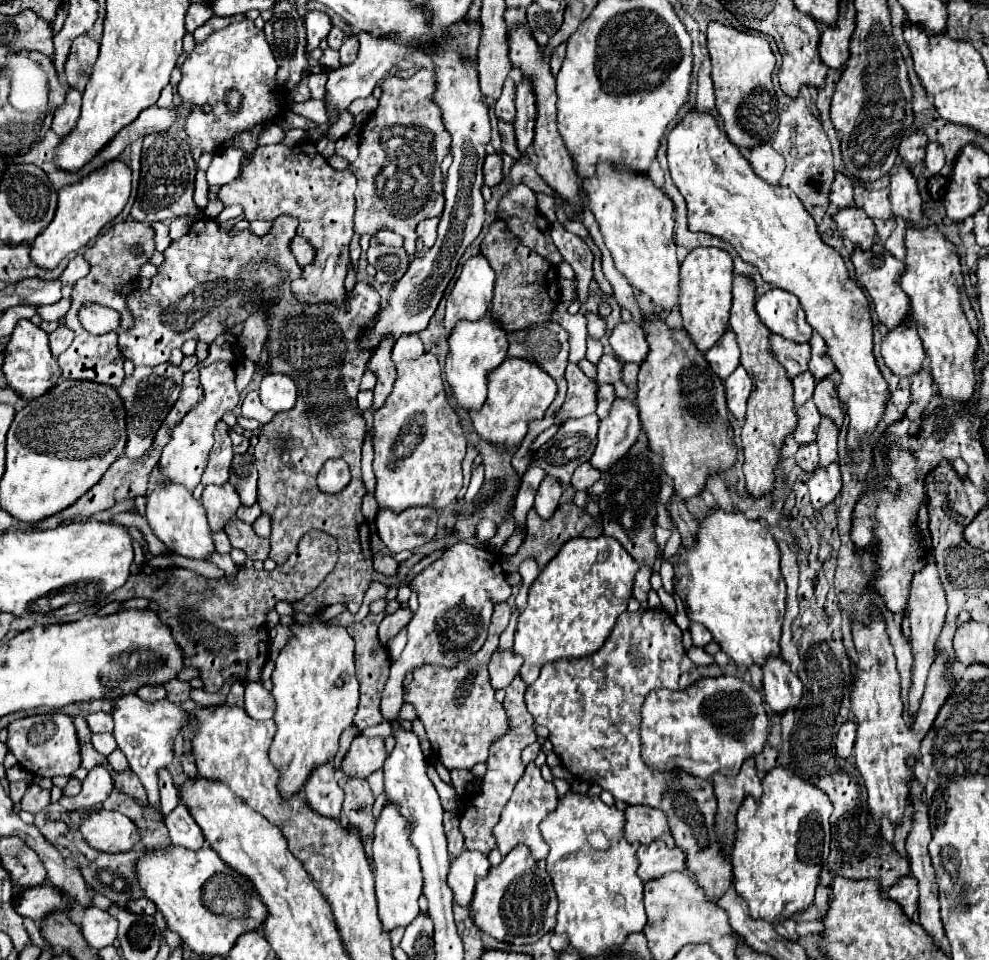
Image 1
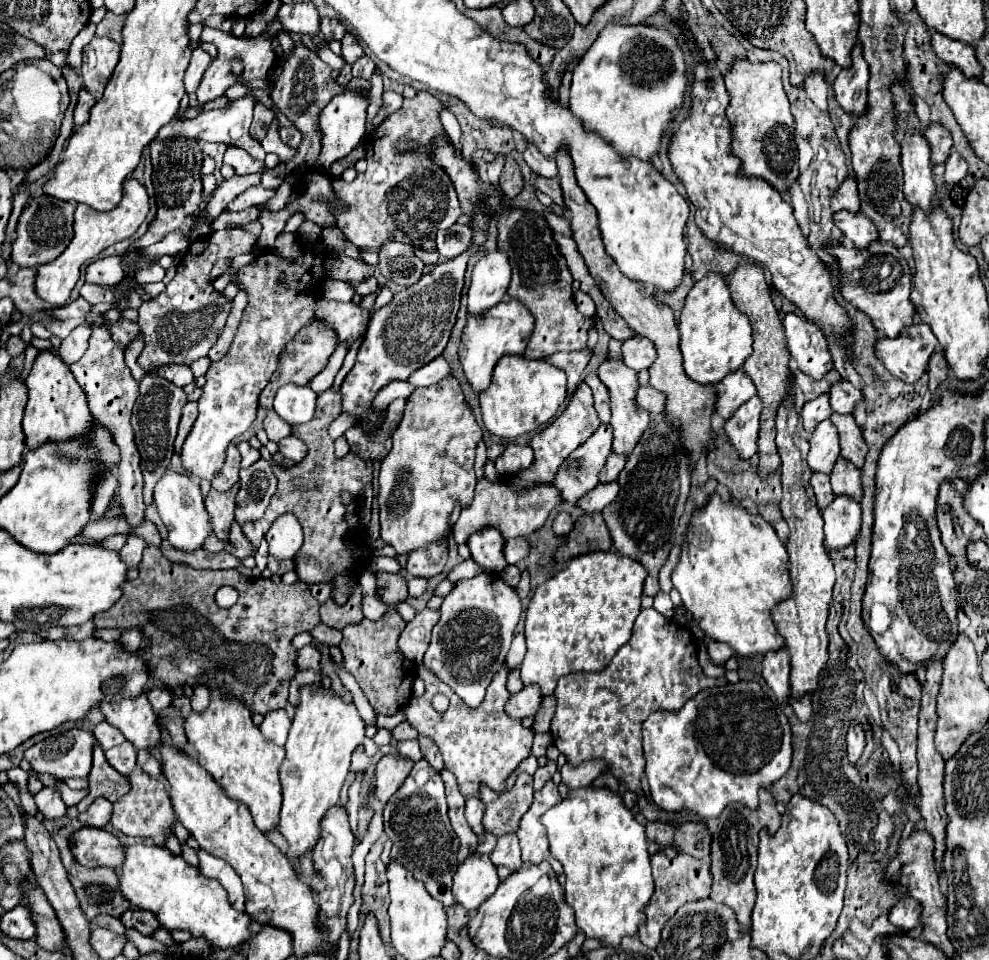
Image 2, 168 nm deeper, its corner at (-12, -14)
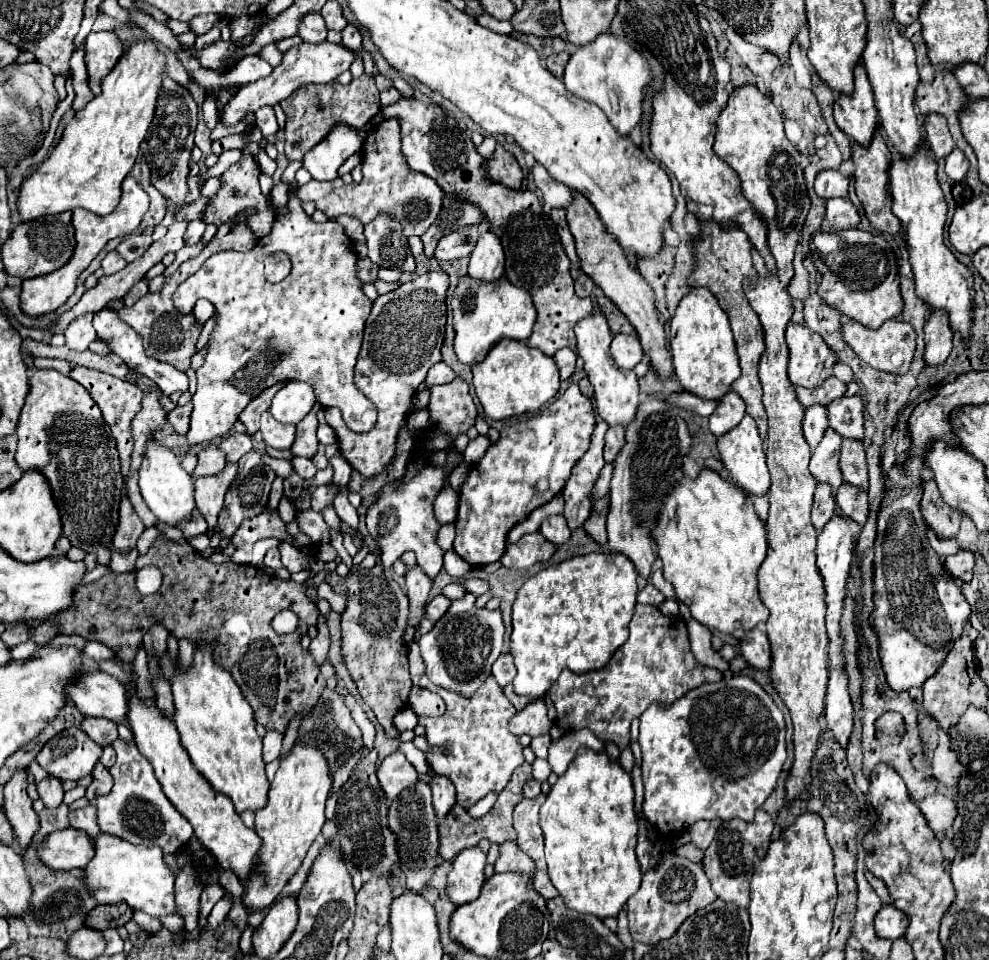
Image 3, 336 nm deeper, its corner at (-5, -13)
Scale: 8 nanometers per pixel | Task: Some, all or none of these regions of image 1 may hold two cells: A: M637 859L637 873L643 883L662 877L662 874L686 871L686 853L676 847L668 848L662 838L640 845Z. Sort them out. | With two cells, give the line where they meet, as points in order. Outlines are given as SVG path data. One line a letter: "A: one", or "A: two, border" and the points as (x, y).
A: one

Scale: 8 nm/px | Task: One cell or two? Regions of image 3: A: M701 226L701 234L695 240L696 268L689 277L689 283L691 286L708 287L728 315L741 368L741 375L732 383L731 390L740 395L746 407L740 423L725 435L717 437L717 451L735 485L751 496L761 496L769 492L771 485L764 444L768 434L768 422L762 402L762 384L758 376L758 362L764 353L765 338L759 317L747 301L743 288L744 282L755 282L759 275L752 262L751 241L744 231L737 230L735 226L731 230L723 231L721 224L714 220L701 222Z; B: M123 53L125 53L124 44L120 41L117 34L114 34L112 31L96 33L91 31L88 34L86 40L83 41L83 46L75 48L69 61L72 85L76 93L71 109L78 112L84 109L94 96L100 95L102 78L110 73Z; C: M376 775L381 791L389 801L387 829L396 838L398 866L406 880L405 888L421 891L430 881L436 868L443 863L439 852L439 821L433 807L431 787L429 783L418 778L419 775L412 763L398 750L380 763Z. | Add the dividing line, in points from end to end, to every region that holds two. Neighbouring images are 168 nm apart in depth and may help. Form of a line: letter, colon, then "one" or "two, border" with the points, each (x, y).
A: two, border (745, 414), (748, 413), (752, 417), (759, 436), (763, 440)
B: two, border (83, 46), (83, 60), (87, 82), (94, 95)
C: two, border (417, 777), (410, 786), (405, 787), (389, 801)

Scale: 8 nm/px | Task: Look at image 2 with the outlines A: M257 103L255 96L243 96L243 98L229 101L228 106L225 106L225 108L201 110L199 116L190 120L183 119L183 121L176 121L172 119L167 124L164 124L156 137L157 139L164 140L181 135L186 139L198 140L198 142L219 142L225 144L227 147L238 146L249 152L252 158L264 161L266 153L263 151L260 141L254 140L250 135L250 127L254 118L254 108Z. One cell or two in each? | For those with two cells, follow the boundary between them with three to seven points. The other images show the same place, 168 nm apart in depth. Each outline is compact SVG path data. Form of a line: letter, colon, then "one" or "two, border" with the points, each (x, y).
A: one

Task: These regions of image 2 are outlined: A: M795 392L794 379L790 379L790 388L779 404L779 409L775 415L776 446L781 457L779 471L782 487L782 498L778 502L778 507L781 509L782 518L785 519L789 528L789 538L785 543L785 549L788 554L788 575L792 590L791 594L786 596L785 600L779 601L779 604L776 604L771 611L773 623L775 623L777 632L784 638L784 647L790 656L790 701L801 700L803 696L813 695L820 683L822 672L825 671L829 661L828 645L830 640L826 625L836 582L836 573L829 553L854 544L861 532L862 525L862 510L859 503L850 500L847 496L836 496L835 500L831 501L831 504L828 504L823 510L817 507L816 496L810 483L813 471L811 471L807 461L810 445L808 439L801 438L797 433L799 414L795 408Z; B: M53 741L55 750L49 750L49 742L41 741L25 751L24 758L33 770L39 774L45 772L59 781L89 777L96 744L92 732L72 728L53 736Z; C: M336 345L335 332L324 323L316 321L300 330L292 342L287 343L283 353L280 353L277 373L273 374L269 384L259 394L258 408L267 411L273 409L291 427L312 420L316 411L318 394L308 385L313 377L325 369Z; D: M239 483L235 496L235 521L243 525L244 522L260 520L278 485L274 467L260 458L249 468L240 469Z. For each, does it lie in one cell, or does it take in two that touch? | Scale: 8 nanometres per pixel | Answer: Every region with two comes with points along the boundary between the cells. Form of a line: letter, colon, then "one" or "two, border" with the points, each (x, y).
A: two, border (820, 510), (823, 521), (822, 545), (828, 553)
B: one
C: two, border (307, 386), (292, 382), (283, 384), (275, 392), (273, 408)
D: one

